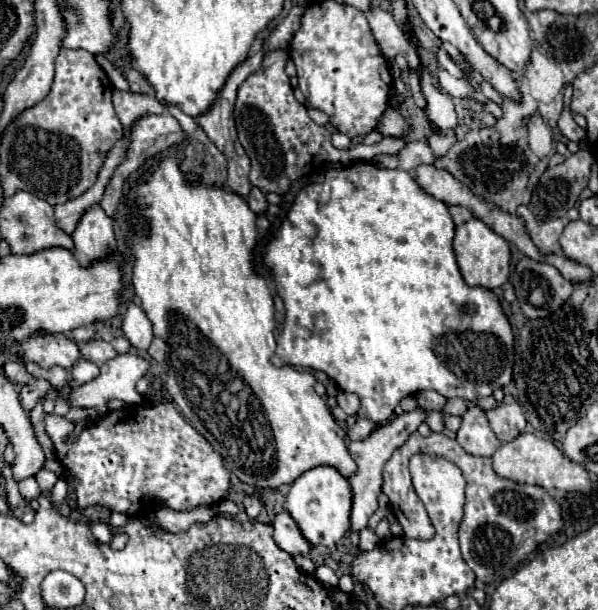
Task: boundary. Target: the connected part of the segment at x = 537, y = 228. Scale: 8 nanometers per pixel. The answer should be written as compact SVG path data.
M520 207L516 211L518 217L524 217L528 235L532 237L532 243L540 249L540 253L548 255L548 253L560 253L560 235L564 231L564 221L562 219L546 219L544 223L538 223L532 213L528 211L528 207Z

